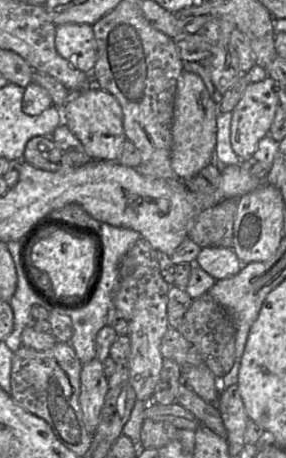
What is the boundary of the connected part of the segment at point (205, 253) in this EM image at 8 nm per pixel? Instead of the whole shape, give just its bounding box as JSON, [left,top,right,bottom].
[195,247,245,280]

